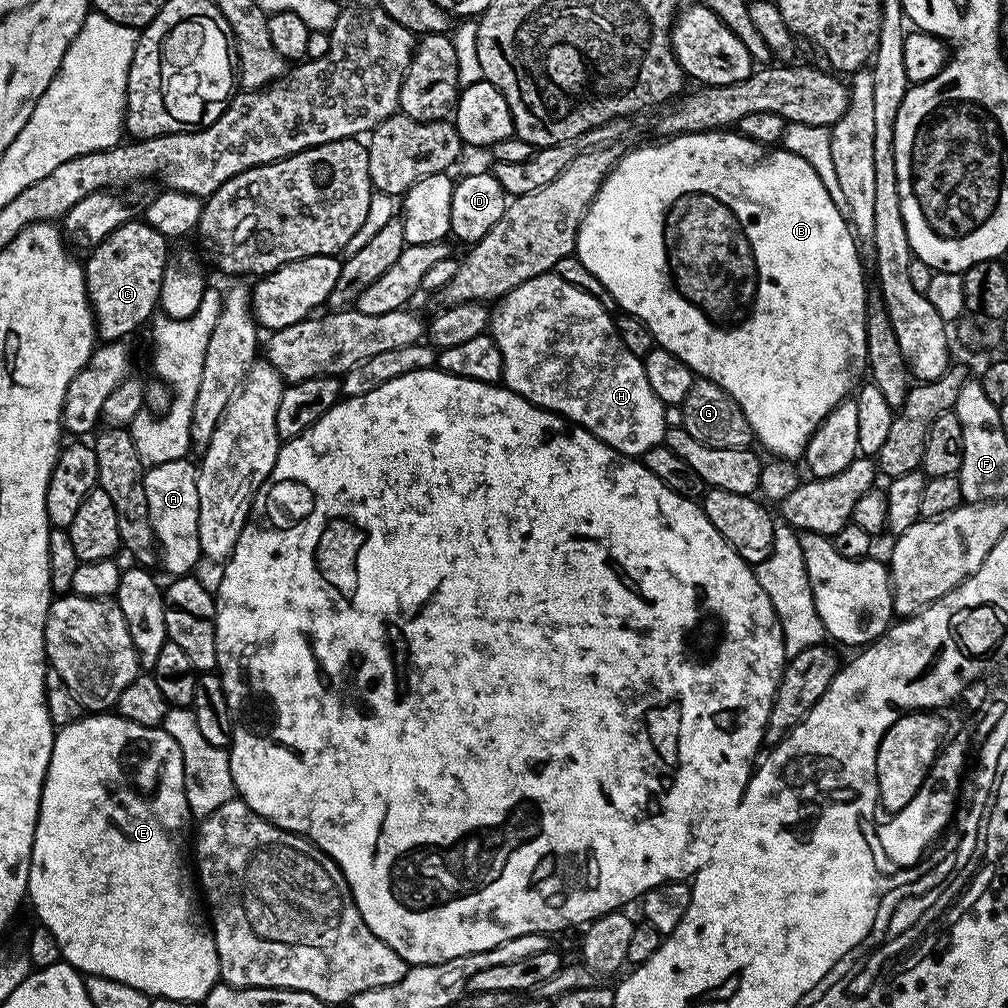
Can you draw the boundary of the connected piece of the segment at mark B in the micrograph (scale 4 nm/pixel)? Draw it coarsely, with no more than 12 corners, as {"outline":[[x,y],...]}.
{"outline":[[736,130],[621,155],[574,254],[799,461],[868,366],[857,237]]}

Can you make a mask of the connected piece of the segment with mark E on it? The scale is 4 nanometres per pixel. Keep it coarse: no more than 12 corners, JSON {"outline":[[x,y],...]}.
{"outline":[[53,735],[27,899],[63,963],[153,998],[220,980],[182,750]]}

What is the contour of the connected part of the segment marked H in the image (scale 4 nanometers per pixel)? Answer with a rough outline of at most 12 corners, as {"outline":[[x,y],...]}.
{"outline":[[553,270],[490,312],[510,391],[624,456],[666,405],[613,313]]}

